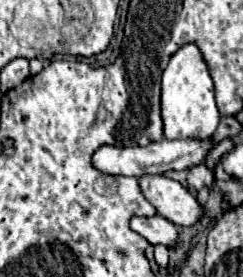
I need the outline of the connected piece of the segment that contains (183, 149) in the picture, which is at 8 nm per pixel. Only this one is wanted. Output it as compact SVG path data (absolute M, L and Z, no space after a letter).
M214 137L208 139L180 139L180 141L170 141L162 139L158 143L150 143L146 147L110 147L104 145L100 147L92 163L96 169L108 173L108 175L128 175L128 177L144 177L144 175L162 175L166 171L184 171L194 165L204 163L204 157L208 151L214 147Z

